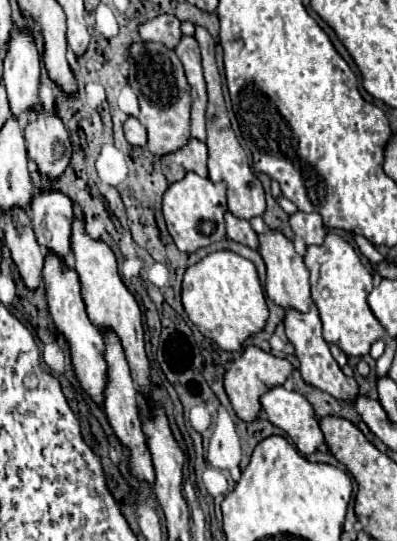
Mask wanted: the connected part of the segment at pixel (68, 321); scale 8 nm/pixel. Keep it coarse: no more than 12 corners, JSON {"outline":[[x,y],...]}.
{"outline":[[57,253],[43,265],[51,317],[81,387],[103,405],[105,341],[79,273]]}

